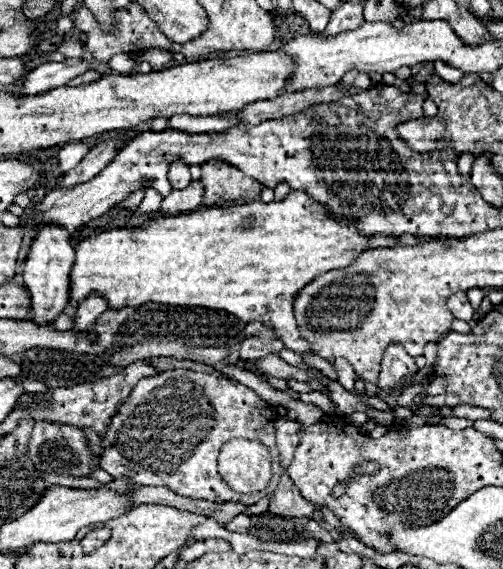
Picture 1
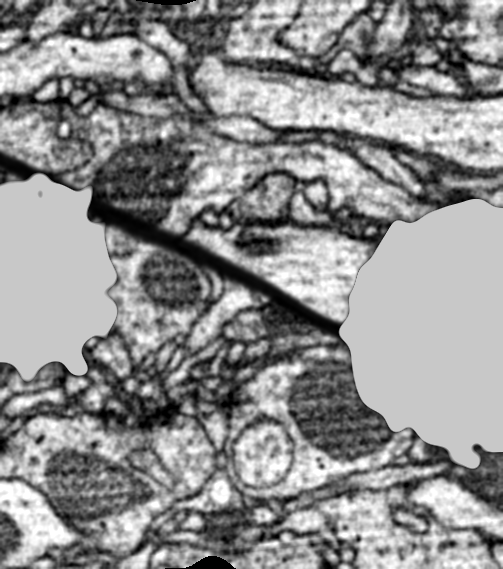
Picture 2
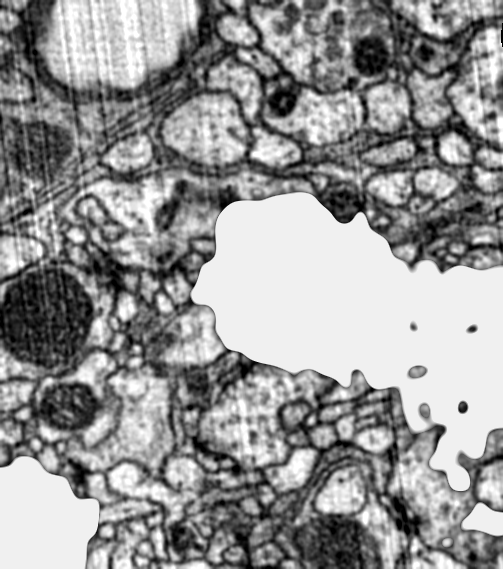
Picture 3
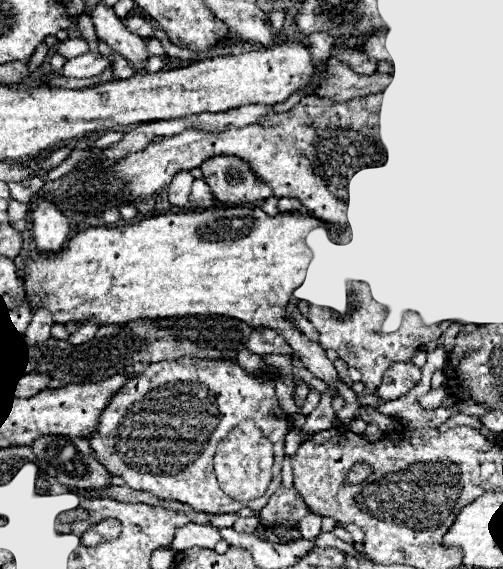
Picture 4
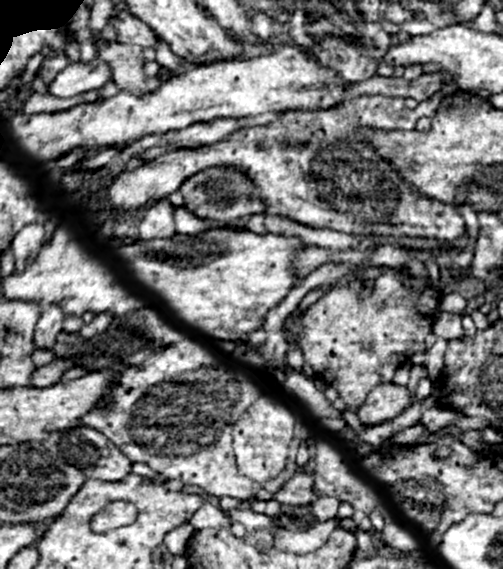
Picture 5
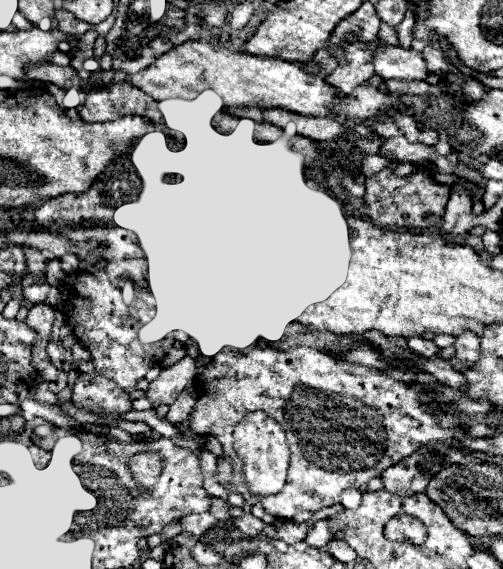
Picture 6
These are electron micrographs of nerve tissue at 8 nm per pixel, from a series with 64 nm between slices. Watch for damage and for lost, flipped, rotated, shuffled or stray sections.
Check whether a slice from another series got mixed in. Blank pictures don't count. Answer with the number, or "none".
3

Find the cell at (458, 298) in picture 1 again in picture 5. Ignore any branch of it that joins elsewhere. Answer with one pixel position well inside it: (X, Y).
(448, 326)

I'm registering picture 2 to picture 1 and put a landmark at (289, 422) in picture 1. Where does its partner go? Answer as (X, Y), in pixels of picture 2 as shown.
(218, 410)

